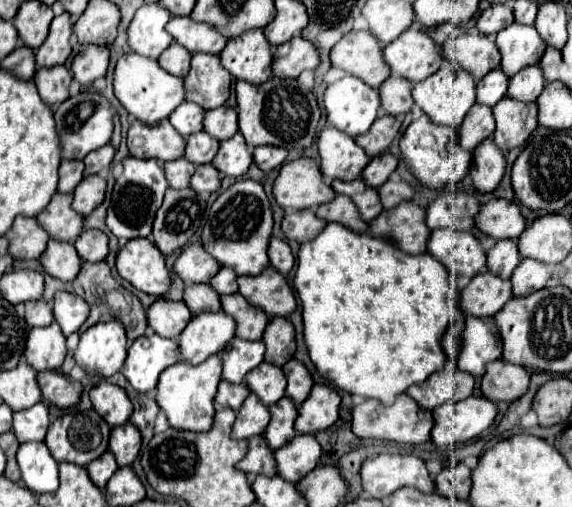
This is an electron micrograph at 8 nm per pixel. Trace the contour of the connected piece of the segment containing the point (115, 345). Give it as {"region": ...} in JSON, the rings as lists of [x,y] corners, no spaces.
{"region":[[[119,318],[97,322],[81,334],[79,346],[75,348],[75,362],[93,376],[109,378],[125,362],[127,356],[127,334]]]}

